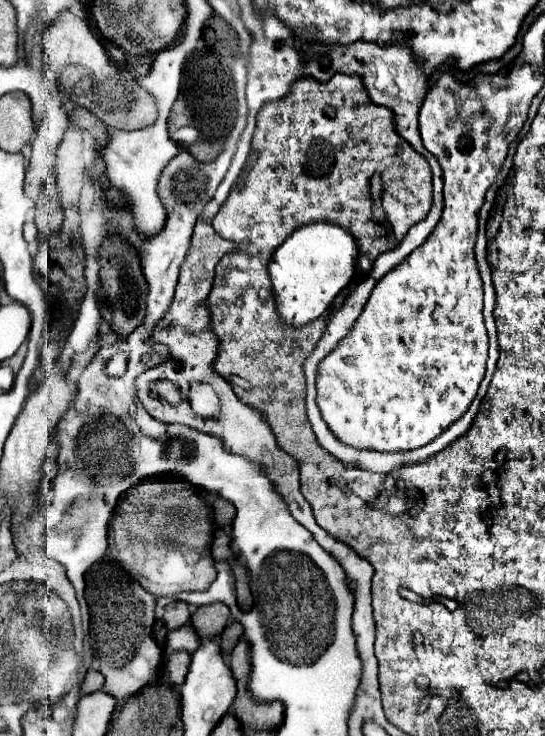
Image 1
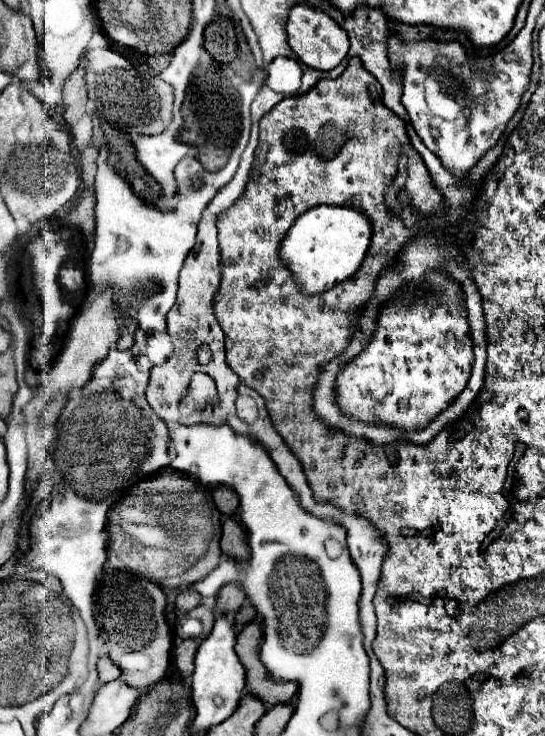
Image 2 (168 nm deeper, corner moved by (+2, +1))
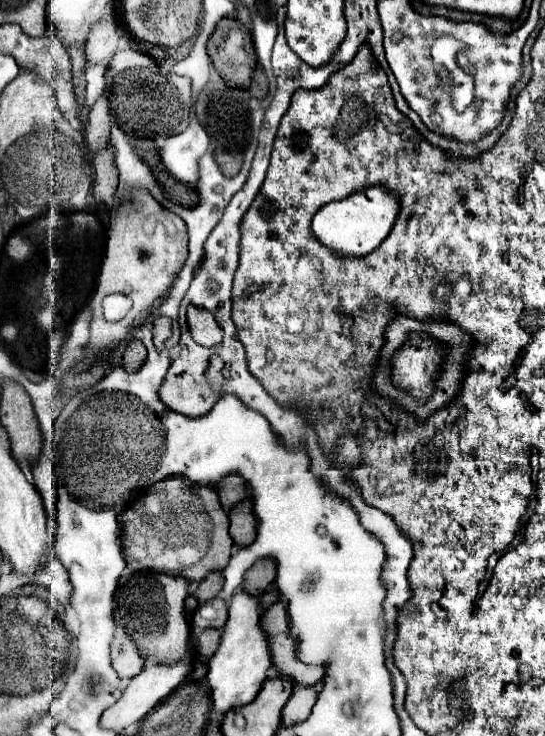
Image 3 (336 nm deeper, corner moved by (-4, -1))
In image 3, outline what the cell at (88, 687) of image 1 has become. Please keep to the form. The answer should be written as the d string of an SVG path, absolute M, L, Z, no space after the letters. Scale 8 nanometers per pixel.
M118 633L112 641L112 667L122 679L136 677L142 671L144 657L138 655L134 641L126 633Z

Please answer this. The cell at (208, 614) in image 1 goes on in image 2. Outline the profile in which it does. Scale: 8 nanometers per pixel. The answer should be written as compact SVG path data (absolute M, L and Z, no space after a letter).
M228 583L222 587L222 591L218 593L218 599L216 599L216 607L220 613L236 613L242 603L246 601L246 593L242 591L242 587L238 583Z

